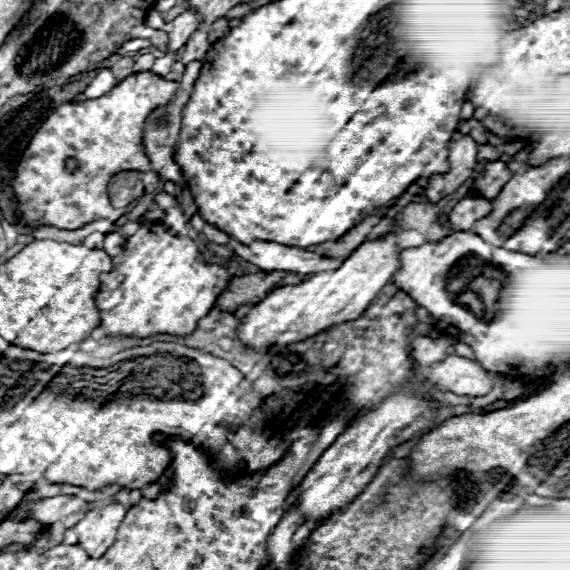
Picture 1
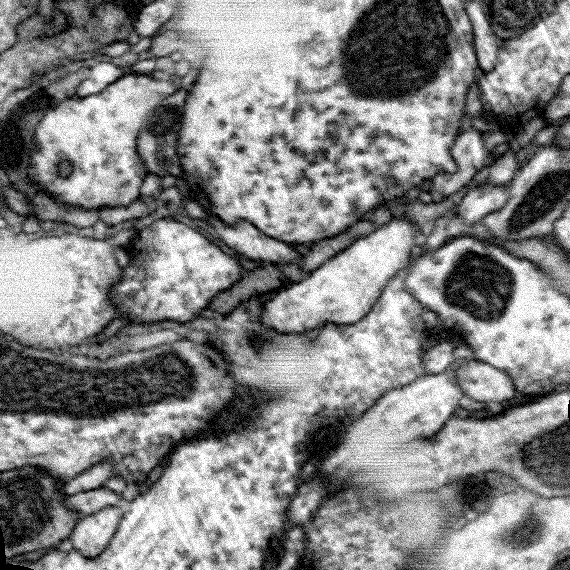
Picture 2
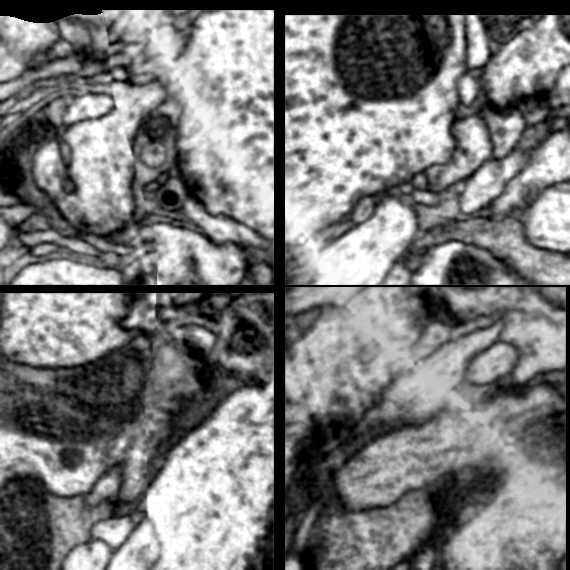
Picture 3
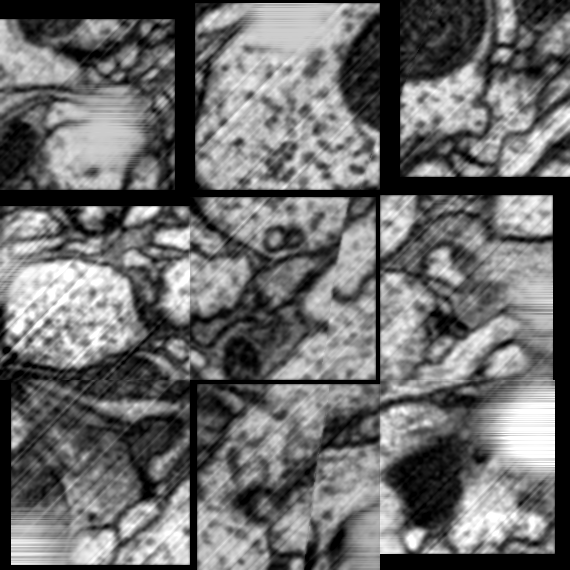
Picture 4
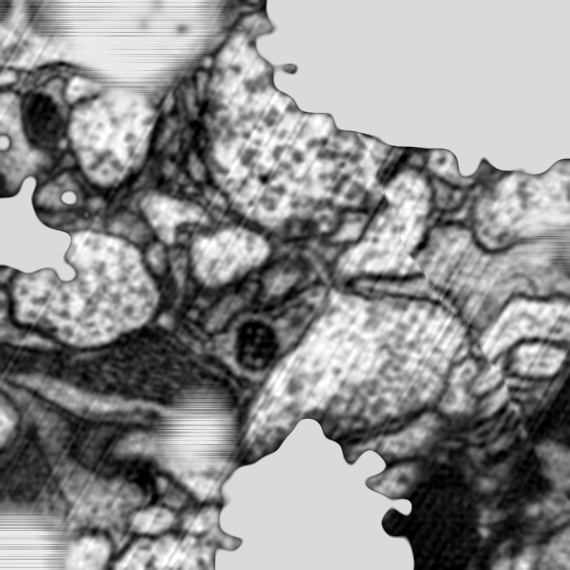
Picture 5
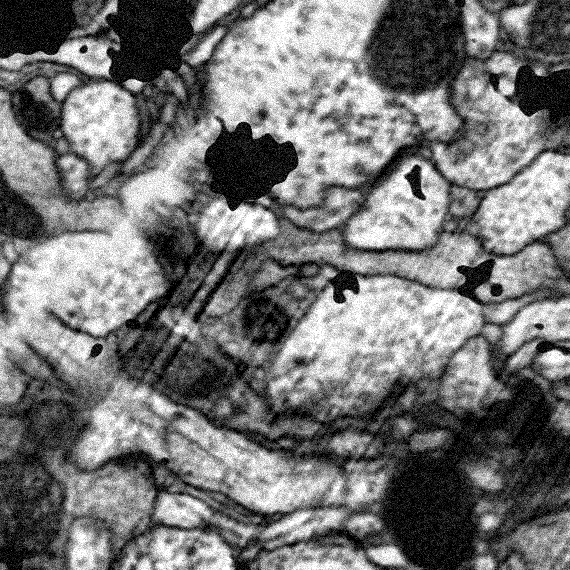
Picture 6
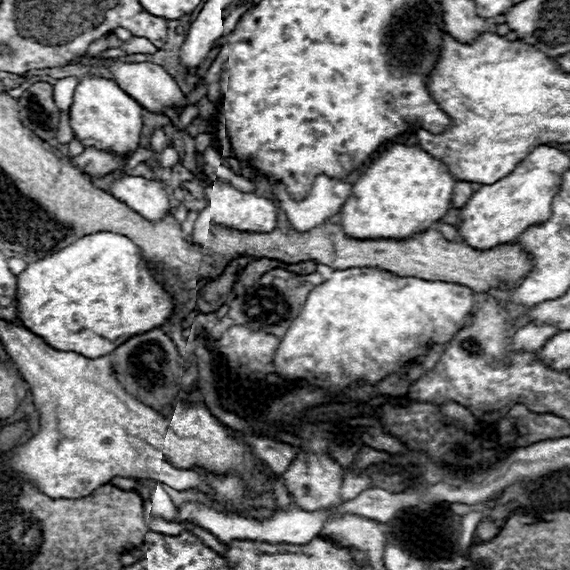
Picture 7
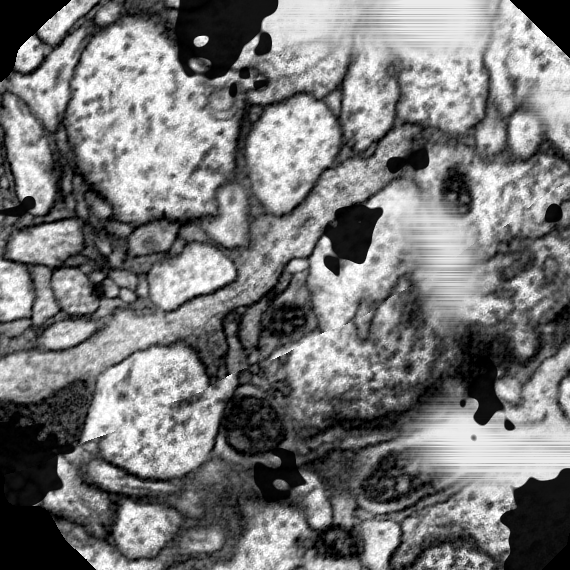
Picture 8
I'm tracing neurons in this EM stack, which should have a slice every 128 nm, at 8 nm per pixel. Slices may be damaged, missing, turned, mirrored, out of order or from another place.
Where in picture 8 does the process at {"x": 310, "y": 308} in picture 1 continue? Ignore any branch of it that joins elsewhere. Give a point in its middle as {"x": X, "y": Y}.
{"x": 292, "y": 144}

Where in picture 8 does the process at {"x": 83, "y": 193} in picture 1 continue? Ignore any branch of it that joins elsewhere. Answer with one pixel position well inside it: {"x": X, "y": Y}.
{"x": 3, "y": 290}

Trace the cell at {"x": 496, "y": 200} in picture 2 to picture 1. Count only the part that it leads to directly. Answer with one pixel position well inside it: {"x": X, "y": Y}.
{"x": 470, "y": 211}

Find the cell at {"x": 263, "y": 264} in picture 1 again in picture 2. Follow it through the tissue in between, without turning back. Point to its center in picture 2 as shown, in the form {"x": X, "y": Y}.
{"x": 244, "y": 239}

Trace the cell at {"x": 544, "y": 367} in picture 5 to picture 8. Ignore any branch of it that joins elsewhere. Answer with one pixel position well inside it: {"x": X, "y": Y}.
{"x": 526, "y": 131}

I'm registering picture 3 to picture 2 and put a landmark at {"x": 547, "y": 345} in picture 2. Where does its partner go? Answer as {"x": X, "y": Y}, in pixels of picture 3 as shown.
{"x": 536, "y": 327}

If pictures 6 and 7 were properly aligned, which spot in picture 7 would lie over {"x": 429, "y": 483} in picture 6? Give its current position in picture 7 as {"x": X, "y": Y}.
{"x": 423, "y": 477}

